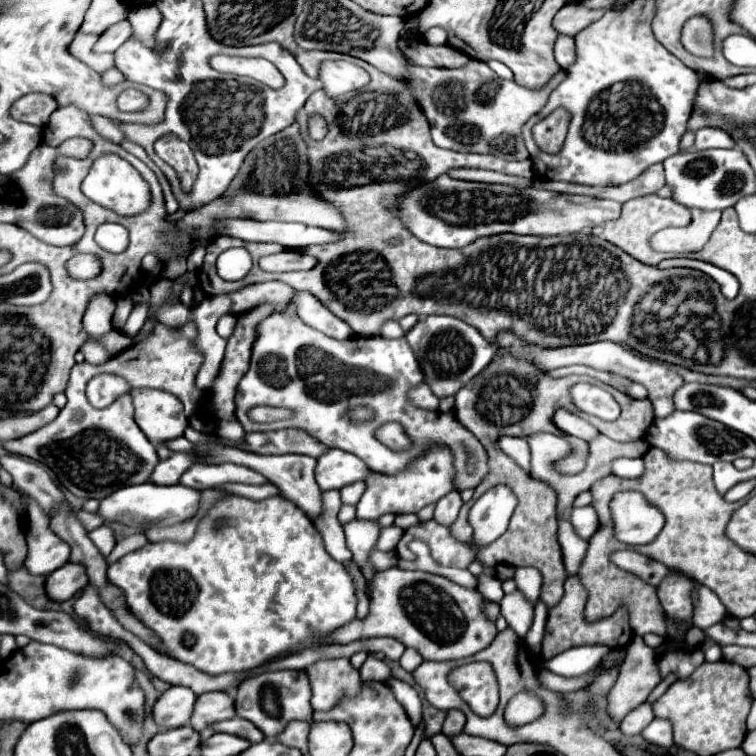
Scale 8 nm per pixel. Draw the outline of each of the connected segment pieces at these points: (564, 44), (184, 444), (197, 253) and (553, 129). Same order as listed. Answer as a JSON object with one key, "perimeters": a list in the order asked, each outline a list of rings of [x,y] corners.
{"perimeters":[[[[560,34],[555,43],[554,56],[563,69],[574,63],[576,59],[574,38]]],[[[181,437],[181,439],[173,439],[173,443],[165,443],[165,447],[171,451],[171,453],[189,453],[193,449],[193,445]]],[[[201,245],[201,247],[197,247],[197,249],[189,255],[189,259],[187,259],[187,267],[189,267],[191,271],[197,271],[197,269],[201,267],[201,263],[203,263],[203,257],[205,257],[205,247]]],[[[559,109],[557,115],[549,115],[543,121],[539,121],[533,127],[533,139],[535,139],[537,147],[541,147],[541,151],[553,153],[553,155],[555,155],[555,151],[560,151],[565,135],[567,135],[569,119],[571,119],[569,113]]]]}

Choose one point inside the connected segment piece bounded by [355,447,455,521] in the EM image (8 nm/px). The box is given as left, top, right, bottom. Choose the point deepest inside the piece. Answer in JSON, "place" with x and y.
{"place":[430,477]}

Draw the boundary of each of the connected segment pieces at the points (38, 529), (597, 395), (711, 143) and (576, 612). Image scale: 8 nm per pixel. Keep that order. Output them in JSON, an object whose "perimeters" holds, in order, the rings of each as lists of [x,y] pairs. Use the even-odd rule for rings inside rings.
{"perimeters":[[[[25,497],[25,499],[29,503],[29,509],[27,509],[29,523],[27,523],[27,531],[25,531],[29,553],[25,559],[25,569],[31,575],[47,577],[69,561],[71,547],[49,529],[43,511],[29,497]]],[[[589,383],[573,385],[569,389],[569,395],[579,411],[587,415],[595,415],[595,417],[599,417],[599,403],[615,403],[611,393],[607,393],[605,389],[597,385],[589,385]]],[[[705,127],[699,129],[695,133],[695,143],[693,147],[703,151],[703,149],[733,149],[733,139],[729,135],[725,135],[725,131],[721,129],[713,129],[713,127]]],[[[575,575],[567,577],[567,581],[565,581],[565,595],[555,607],[549,609],[549,617],[547,617],[547,625],[545,625],[545,637],[543,637],[541,655],[547,661],[553,659],[553,655],[559,655],[561,651],[571,649],[573,645],[603,643],[603,645],[611,645],[611,647],[621,647],[621,645],[627,645],[633,639],[633,631],[629,627],[625,611],[619,609],[611,617],[605,617],[605,619],[589,623],[585,619],[585,603],[587,603],[587,589],[581,585],[581,581]]]]}

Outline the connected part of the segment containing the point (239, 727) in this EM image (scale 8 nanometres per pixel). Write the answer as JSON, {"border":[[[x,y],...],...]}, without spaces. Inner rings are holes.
{"border":[[[233,717],[233,719],[227,719],[227,721],[221,721],[221,723],[215,723],[211,727],[213,733],[221,731],[221,733],[231,733],[231,735],[237,735],[241,739],[247,739],[251,743],[261,743],[265,739],[265,735],[261,735],[261,731],[257,731],[257,727],[253,727],[253,723],[241,719],[241,717]]]}

